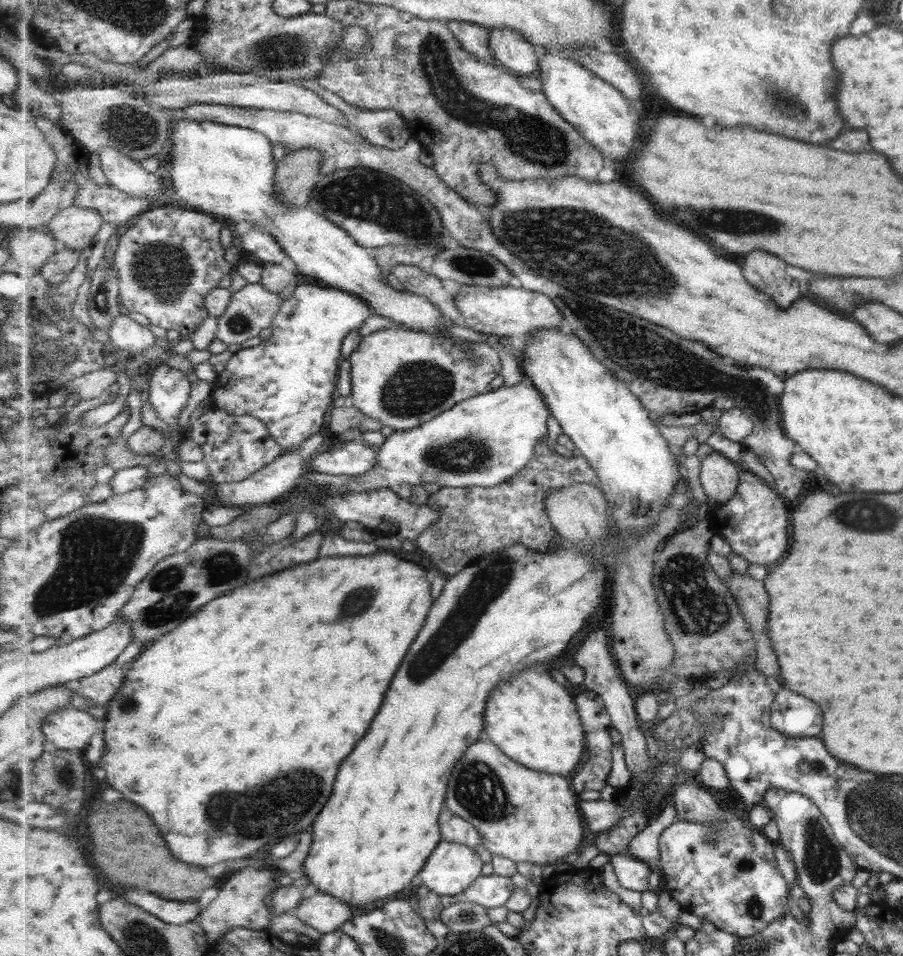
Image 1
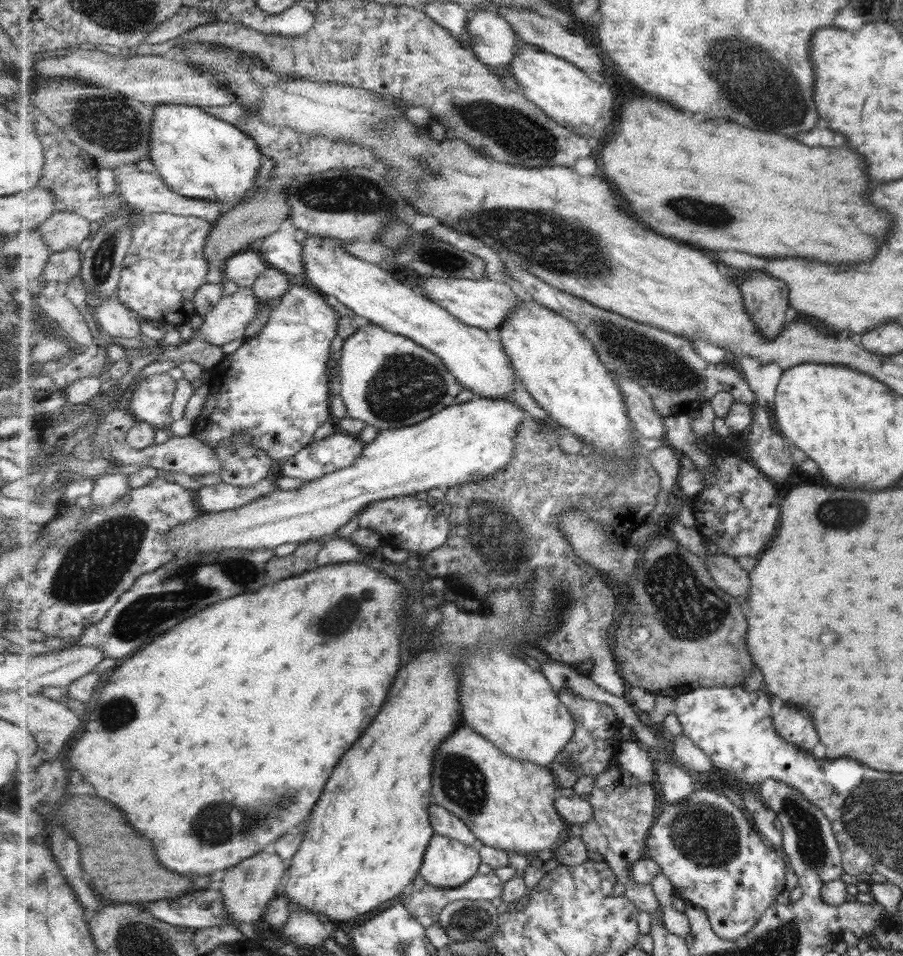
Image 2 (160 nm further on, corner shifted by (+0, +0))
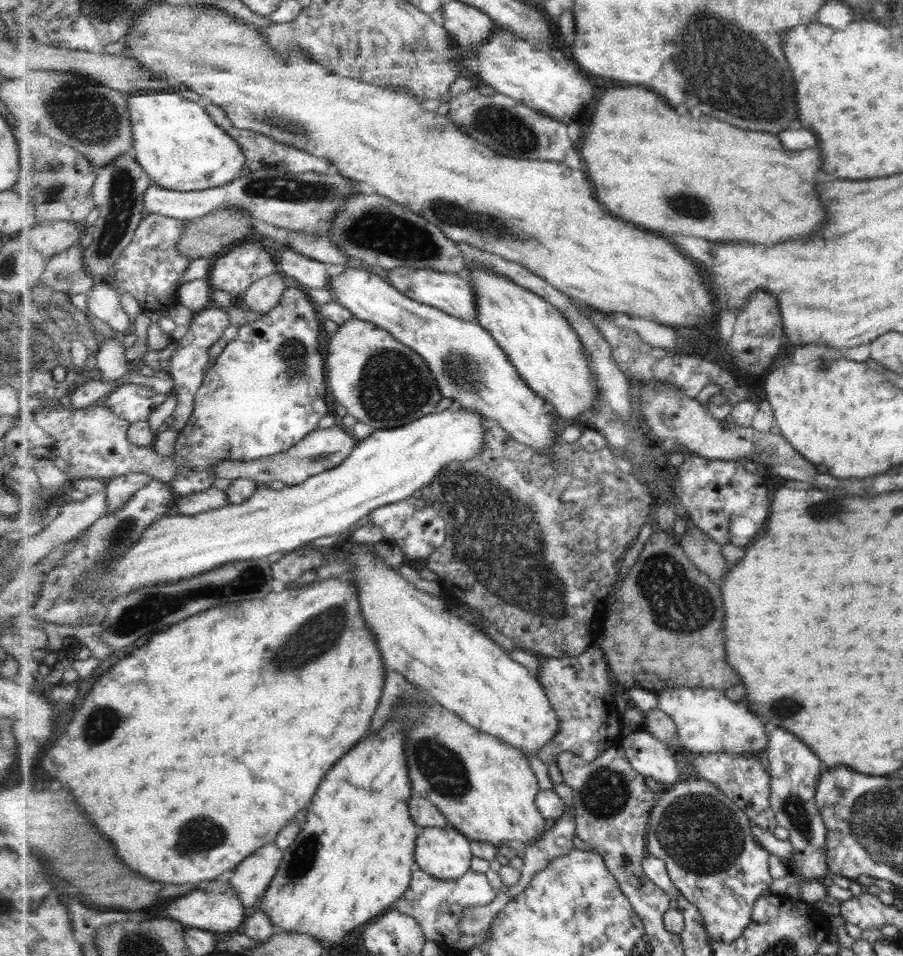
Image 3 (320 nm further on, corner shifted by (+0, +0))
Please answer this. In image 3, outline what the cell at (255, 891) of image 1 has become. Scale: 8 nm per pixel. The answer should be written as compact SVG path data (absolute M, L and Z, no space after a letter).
M275 843L258 848L234 870L229 880L248 912L260 904L284 858L284 850Z

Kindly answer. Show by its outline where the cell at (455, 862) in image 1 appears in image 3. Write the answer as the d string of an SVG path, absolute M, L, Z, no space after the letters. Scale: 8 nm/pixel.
M422 827L415 847L417 865L441 880L455 880L472 869L471 841L454 827Z

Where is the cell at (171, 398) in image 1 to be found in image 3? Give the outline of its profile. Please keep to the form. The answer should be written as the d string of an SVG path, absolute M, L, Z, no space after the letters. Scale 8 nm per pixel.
M125 383L111 391L103 403L106 403L119 416L129 419L132 423L147 421L156 407L151 400L151 396L155 394L148 387Z

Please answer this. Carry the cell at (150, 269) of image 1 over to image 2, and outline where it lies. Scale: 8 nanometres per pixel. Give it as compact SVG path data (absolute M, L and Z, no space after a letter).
M167 212L142 214L142 219L132 226L133 242L122 268L117 299L141 317L166 322L175 328L189 321L196 314L195 293L207 282L205 276L209 274L209 261L205 257L205 245L213 227L213 222L198 216L179 216Z

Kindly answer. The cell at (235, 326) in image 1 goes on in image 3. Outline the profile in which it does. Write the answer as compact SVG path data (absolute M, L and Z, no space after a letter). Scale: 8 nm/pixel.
M210 307L203 309L194 315L188 331L173 343L178 344L178 351L172 356L171 368L168 373L173 378L173 391L177 394L177 405L173 412L174 421L169 426L170 430L182 431L192 418L195 408L195 395L202 386L207 366L209 366L210 350L213 344L221 340L221 331L231 324L229 314L223 308Z

